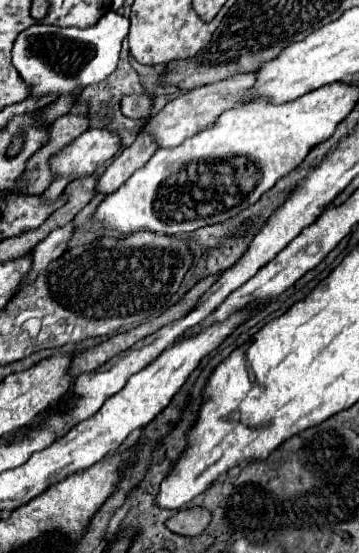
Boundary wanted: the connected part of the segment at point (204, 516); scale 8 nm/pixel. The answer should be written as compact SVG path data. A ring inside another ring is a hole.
M189 508L173 514L165 526L181 536L197 536L201 534L211 522L211 512L207 508Z

